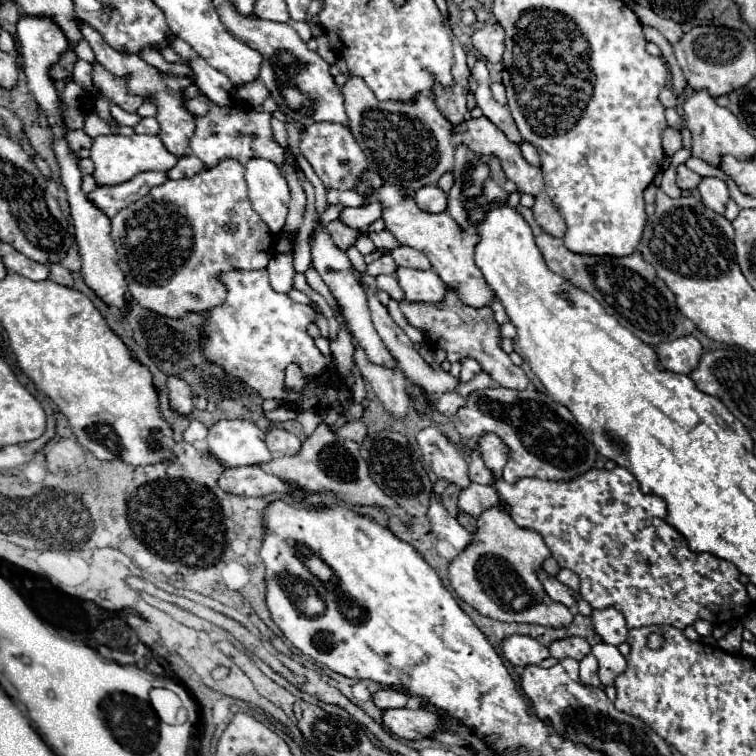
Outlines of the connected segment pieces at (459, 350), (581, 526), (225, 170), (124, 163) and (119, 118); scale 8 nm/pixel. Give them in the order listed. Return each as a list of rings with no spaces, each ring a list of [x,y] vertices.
[[[453,291],[447,293],[445,301],[443,303],[437,303],[437,305],[429,305],[429,303],[411,303],[411,301],[401,301],[399,303],[405,319],[417,327],[419,331],[423,331],[429,339],[429,343],[433,347],[443,347],[447,351],[447,359],[453,363],[453,361],[461,361],[465,357],[473,357],[481,363],[483,371],[489,373],[489,377],[499,383],[501,387],[507,387],[507,389],[517,389],[517,391],[523,391],[529,383],[527,375],[523,373],[521,367],[513,365],[509,355],[499,347],[499,329],[497,329],[497,323],[493,319],[493,311],[489,307],[483,307],[481,311],[477,309],[471,309],[471,307],[465,307],[457,295]]]
[[[485,433],[485,435],[481,435],[481,437],[477,439],[477,449],[479,449],[479,453],[481,453],[481,459],[483,459],[485,467],[493,473],[493,487],[497,489],[499,497],[511,507],[511,519],[513,519],[521,529],[533,529],[533,531],[537,531],[537,533],[543,537],[545,545],[549,547],[553,559],[555,559],[563,569],[571,569],[571,571],[575,571],[575,573],[581,577],[581,597],[583,597],[593,609],[615,607],[617,611],[623,613],[623,617],[625,617],[629,629],[643,627],[643,625],[667,625],[667,623],[673,625],[673,627],[677,627],[677,629],[685,629],[687,625],[693,625],[695,621],[699,621],[699,615],[705,615],[705,613],[709,613],[715,621],[725,621],[725,623],[727,623],[727,621],[739,621],[743,615],[747,615],[747,611],[749,611],[747,603],[751,603],[751,599],[749,599],[745,587],[739,583],[739,575],[741,575],[739,569],[737,569],[733,563],[723,561],[723,559],[719,559],[719,557],[715,557],[715,555],[711,555],[711,553],[691,553],[689,547],[687,547],[687,541],[685,541],[673,527],[667,525],[667,521],[665,521],[665,517],[667,517],[667,505],[665,505],[665,501],[663,501],[661,497],[657,497],[657,495],[643,495],[641,489],[639,489],[639,485],[637,485],[637,479],[635,479],[627,469],[623,469],[623,467],[615,467],[613,471],[607,471],[607,469],[589,469],[587,473],[577,475],[577,477],[573,477],[573,479],[569,479],[569,481],[519,479],[519,481],[515,481],[515,483],[507,483],[507,481],[503,479],[503,469],[505,469],[507,459],[509,459],[509,447],[507,447],[495,433]]]
[[[225,159],[221,161],[221,165],[213,167],[213,169],[205,169],[205,173],[197,173],[197,177],[185,177],[179,181],[167,181],[165,185],[159,185],[157,189],[151,189],[143,199],[135,201],[133,205],[121,209],[113,219],[111,219],[111,237],[115,241],[117,247],[117,257],[119,257],[119,267],[125,273],[125,279],[129,283],[129,293],[131,297],[145,309],[155,311],[159,315],[167,315],[167,317],[183,317],[185,313],[205,313],[217,305],[221,305],[221,301],[225,301],[225,287],[221,287],[221,283],[217,281],[217,275],[223,271],[231,271],[231,269],[263,269],[267,267],[269,259],[271,259],[271,245],[273,245],[273,233],[269,231],[269,227],[261,221],[261,217],[251,209],[249,197],[247,197],[247,185],[245,185],[245,167],[233,159]]]
[[[101,135],[93,139],[91,145],[91,159],[95,163],[93,177],[99,185],[119,185],[129,181],[141,171],[169,171],[177,165],[179,157],[169,153],[157,135]]]
[[[111,103],[111,115],[119,125],[131,125],[131,119],[137,119],[137,113],[127,113],[115,103]]]

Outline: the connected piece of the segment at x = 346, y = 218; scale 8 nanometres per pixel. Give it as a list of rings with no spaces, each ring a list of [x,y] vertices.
[[[373,199],[367,207],[361,207],[361,209],[353,209],[353,207],[347,207],[343,213],[341,213],[341,221],[349,227],[355,227],[355,229],[361,229],[361,227],[367,227],[371,223],[375,223],[377,219],[381,219],[381,213],[383,213],[383,205],[379,199]]]

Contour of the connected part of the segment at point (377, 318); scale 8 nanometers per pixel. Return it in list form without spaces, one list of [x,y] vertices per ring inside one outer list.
[[[363,285],[363,289],[365,289],[365,293],[367,293],[367,299],[369,299],[369,309],[371,309],[371,319],[373,319],[373,325],[375,325],[375,329],[377,329],[377,333],[379,333],[379,337],[383,339],[383,343],[389,347],[389,351],[393,353],[393,357],[397,359],[397,363],[399,363],[399,367],[403,369],[403,373],[409,377],[409,381],[413,381],[413,383],[417,383],[417,385],[421,385],[423,389],[427,389],[431,395],[441,395],[441,393],[447,393],[447,391],[455,391],[457,389],[457,385],[461,383],[459,381],[459,377],[453,377],[451,373],[447,373],[447,371],[443,371],[439,365],[429,365],[429,363],[425,363],[423,361],[423,357],[417,353],[417,349],[413,347],[413,343],[409,341],[409,337],[403,333],[403,329],[391,319],[391,315],[389,315],[389,311],[379,303],[379,299],[371,293],[371,289],[369,287],[365,287]]]

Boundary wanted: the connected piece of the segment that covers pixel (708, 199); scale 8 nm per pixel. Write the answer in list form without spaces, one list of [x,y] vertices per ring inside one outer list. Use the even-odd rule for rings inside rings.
[[[703,177],[703,181],[699,183],[699,193],[705,205],[709,205],[709,209],[713,209],[715,213],[725,213],[725,203],[729,201],[729,189],[727,183],[719,177]]]

